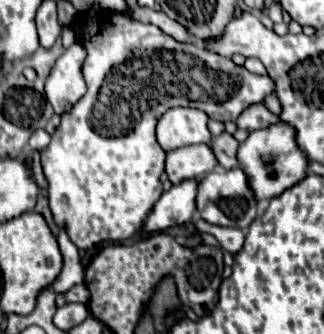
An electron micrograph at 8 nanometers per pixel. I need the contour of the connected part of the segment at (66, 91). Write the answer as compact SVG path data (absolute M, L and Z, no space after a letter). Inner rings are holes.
M74 42L52 66L44 90L56 114L64 114L84 96L86 92L86 84L82 78L84 58L86 58L84 48L78 42Z

